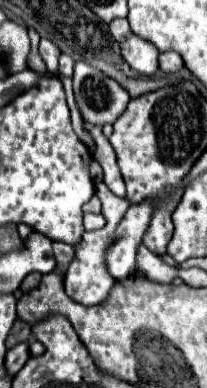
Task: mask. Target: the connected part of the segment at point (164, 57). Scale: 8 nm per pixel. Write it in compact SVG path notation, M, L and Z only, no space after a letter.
M162 52L160 54L160 70L166 72L166 74L176 74L184 68L184 62L182 58L176 54L176 52Z

